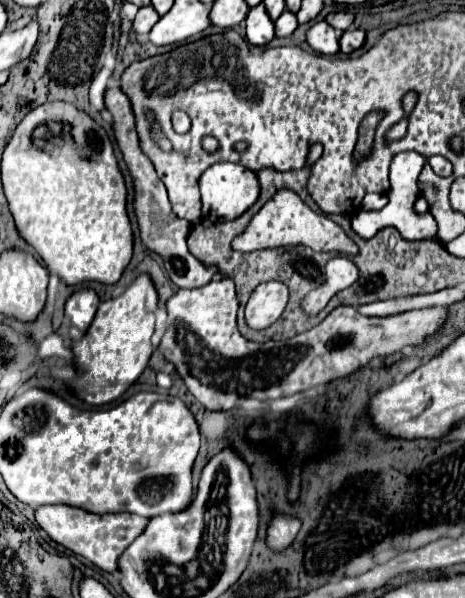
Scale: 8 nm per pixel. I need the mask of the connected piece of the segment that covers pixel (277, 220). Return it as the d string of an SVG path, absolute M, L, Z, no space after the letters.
M279 190L265 206L251 218L243 234L239 234L231 246L239 252L253 252L263 248L277 248L285 244L305 244L315 252L339 252L353 256L357 254L355 242L343 232L343 228L327 218L324 213L317 213L305 206L305 202L293 190Z

